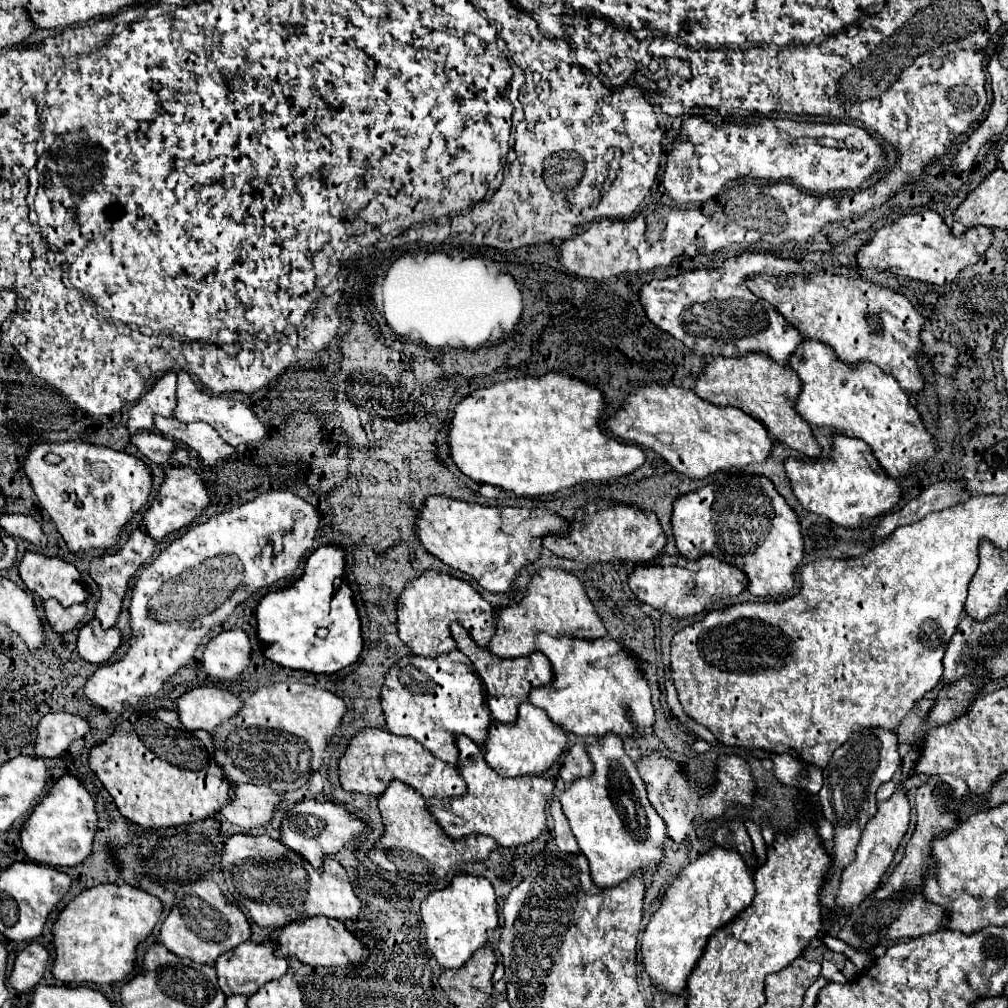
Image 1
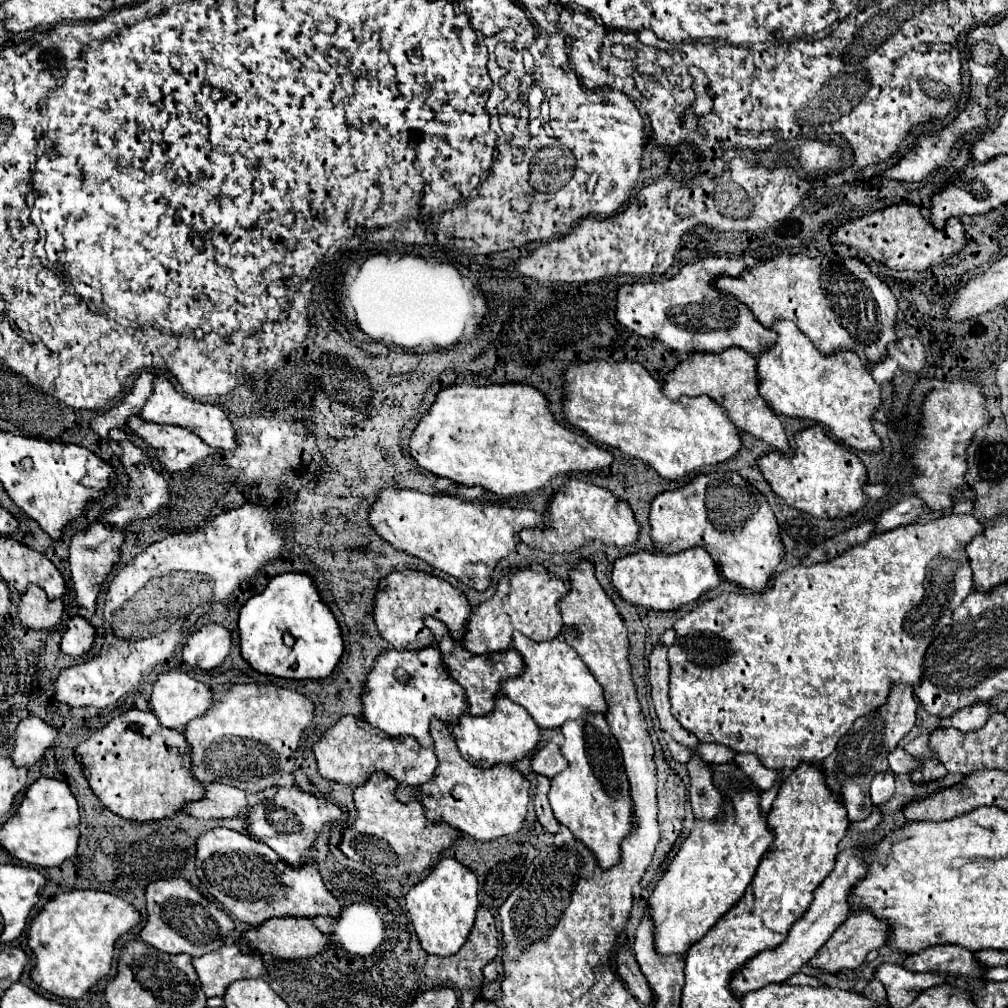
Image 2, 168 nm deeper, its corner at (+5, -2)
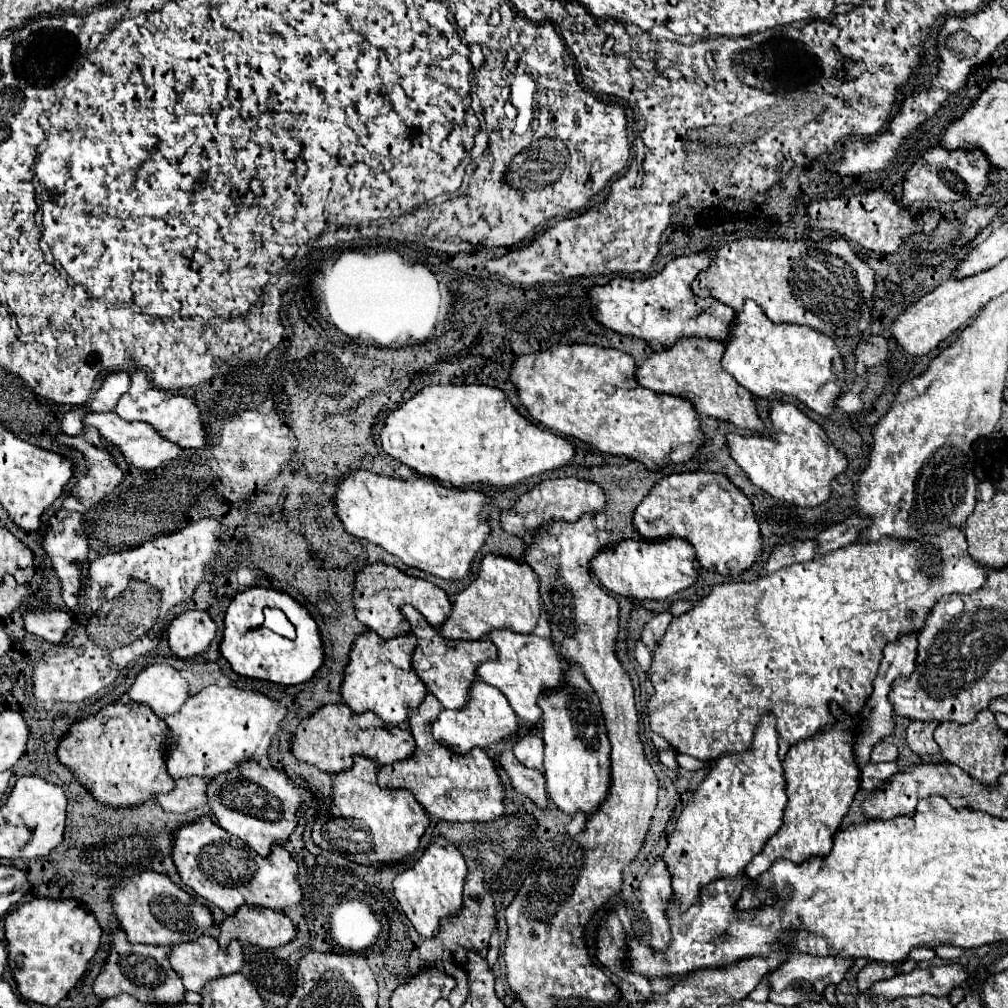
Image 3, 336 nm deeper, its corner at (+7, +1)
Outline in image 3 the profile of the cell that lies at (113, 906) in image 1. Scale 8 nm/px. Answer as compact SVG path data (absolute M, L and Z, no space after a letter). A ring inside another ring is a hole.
M32 899L6 915L4 935L8 965L16 979L18 993L26 1001L54 1007L84 975L88 961L98 949L102 929L74 899Z

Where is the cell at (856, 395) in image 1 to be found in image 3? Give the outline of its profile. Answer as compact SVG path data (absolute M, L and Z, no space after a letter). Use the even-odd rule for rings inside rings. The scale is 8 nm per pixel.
M746 301L744 309L734 315L728 339L724 341L722 369L730 373L744 389L758 397L786 393L808 405L820 415L830 415L844 387L844 363L836 343L810 327L794 323L772 323L754 301Z

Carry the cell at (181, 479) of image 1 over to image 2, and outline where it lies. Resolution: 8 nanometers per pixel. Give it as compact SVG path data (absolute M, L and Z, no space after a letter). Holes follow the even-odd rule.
M128 440L120 442L120 446L122 446L120 460L122 460L122 464L130 476L130 484L128 484L126 494L120 496L118 504L106 514L106 522L112 526L118 526L118 528L126 528L134 522L142 522L148 516L154 516L162 508L166 508L170 504L170 484L166 482L166 478L160 472L154 470L154 466L150 462L146 462L146 466L144 466L144 458L150 458L144 448L132 444Z

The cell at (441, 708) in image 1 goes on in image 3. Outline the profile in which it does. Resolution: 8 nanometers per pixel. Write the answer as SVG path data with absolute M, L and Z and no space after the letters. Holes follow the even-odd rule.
M366 631L362 633L350 647L348 653L348 665L344 669L344 679L340 685L340 695L344 699L344 703L354 711L354 713L364 713L366 709L378 713L378 717L382 717L382 721L392 723L392 725L404 725L406 723L406 711L414 709L422 703L422 697L428 693L426 685L422 685L422 681L418 681L418 675L410 669L410 653L414 653L414 637L412 633L404 633L398 635L394 639L382 639L378 637L374 631Z

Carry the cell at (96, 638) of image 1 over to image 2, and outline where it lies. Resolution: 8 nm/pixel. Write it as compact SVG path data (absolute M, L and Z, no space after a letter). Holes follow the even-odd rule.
M74 616L68 624L66 634L62 636L60 648L64 654L72 658L84 658L84 654L92 650L94 642L96 642L96 628L92 628L92 624L86 618Z

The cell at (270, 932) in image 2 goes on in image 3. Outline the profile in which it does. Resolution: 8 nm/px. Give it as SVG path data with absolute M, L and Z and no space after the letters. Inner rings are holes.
M242 905L234 915L220 923L220 935L216 941L226 947L232 939L248 941L260 947L282 947L294 939L296 927L280 911L266 907Z

